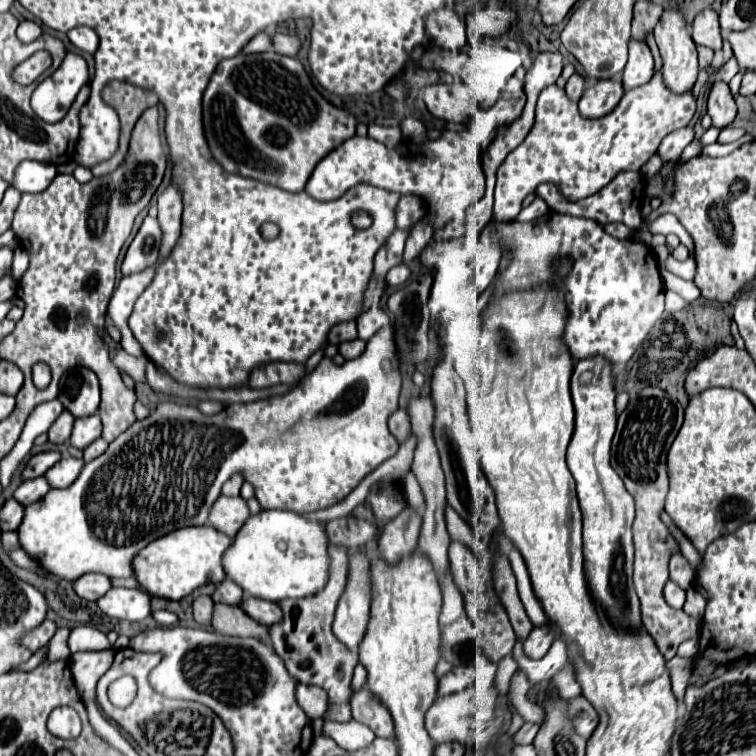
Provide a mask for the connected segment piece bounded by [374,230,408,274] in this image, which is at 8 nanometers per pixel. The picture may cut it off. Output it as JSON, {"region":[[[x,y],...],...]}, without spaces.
{"region":[[[396,230],[388,242],[378,250],[376,260],[374,260],[374,272],[376,274],[386,274],[390,268],[402,262],[402,252],[404,252],[404,242],[408,234],[404,230]]]}

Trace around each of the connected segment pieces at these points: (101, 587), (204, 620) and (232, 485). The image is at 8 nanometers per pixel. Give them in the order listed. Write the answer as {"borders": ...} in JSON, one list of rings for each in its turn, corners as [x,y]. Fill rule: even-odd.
{"borders":[[[[86,574],[86,576],[78,578],[76,582],[72,582],[72,588],[74,588],[74,592],[80,598],[84,598],[84,600],[96,600],[102,594],[106,594],[112,588],[112,584],[102,574]]],[[[200,594],[198,598],[194,598],[194,602],[192,602],[194,620],[196,620],[198,624],[202,624],[202,626],[210,626],[212,606],[214,606],[214,602],[212,602],[208,596],[204,596],[204,594]]],[[[234,474],[234,478],[230,478],[230,482],[226,482],[222,486],[222,494],[226,494],[226,496],[238,496],[242,482],[244,482],[242,474]]]]}

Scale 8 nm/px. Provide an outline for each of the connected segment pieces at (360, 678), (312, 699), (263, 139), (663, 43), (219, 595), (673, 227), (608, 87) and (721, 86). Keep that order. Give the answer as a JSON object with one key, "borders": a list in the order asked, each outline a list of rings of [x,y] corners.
{"borders":[[[[357,664],[354,669],[354,674],[351,682],[352,692],[359,690],[367,680],[367,671],[362,664]]],[[[298,684],[296,700],[310,720],[322,718],[328,710],[328,694],[318,686],[300,686]]],[[[272,50],[222,60],[202,106],[206,140],[220,166],[288,192],[304,190],[316,164],[356,134],[356,118],[324,100],[300,60]]],[[[666,8],[658,26],[654,28],[654,36],[656,36],[656,44],[660,48],[662,62],[664,62],[662,76],[664,76],[666,86],[676,94],[692,90],[692,86],[698,78],[698,62],[696,62],[696,44],[690,36],[690,28],[686,26],[684,14],[678,8]]],[[[226,578],[226,582],[220,582],[218,586],[216,586],[216,590],[212,592],[212,600],[214,602],[222,602],[222,604],[240,604],[242,602],[242,596],[244,596],[244,592],[242,592],[242,588],[238,586],[238,584],[234,584],[232,580],[228,580]]],[[[664,214],[664,216],[656,218],[656,220],[650,224],[650,232],[652,232],[652,234],[664,234],[664,236],[676,234],[676,236],[682,240],[684,246],[688,246],[690,250],[694,248],[694,242],[688,238],[690,234],[684,230],[684,226],[682,226],[672,214]]],[[[618,78],[598,80],[594,86],[586,88],[578,106],[584,118],[600,118],[616,108],[624,94],[622,82]]],[[[716,80],[712,84],[708,96],[708,114],[712,116],[712,126],[716,128],[726,128],[736,118],[736,102],[732,98],[728,84],[722,80]]]]}

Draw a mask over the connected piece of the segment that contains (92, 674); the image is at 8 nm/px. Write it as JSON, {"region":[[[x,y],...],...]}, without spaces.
{"region":[[[76,652],[70,656],[70,668],[82,700],[96,700],[96,682],[112,666],[114,652]]]}

